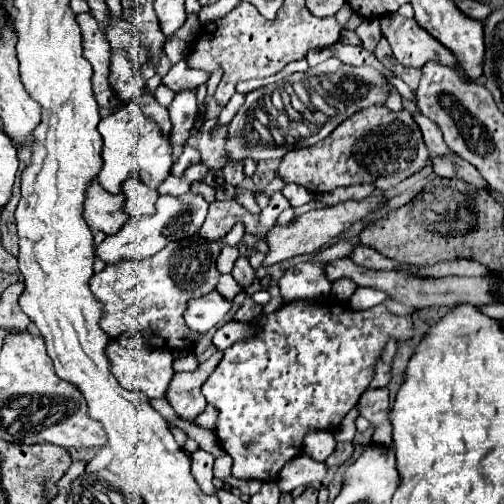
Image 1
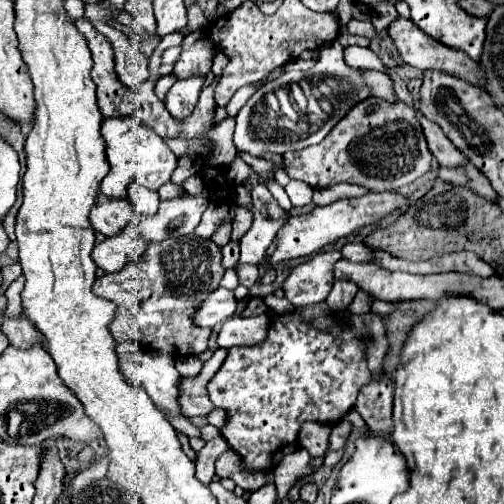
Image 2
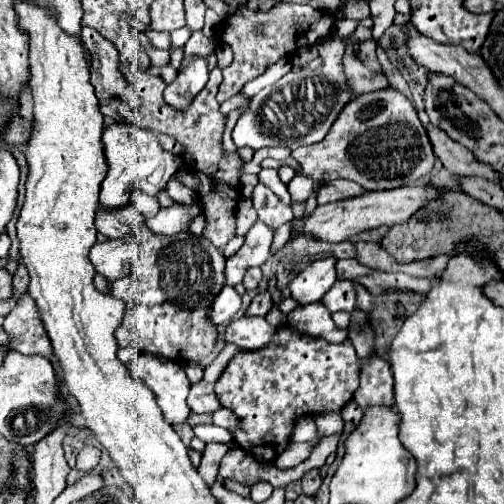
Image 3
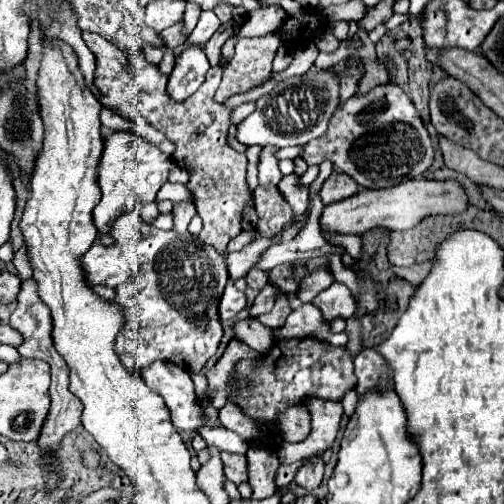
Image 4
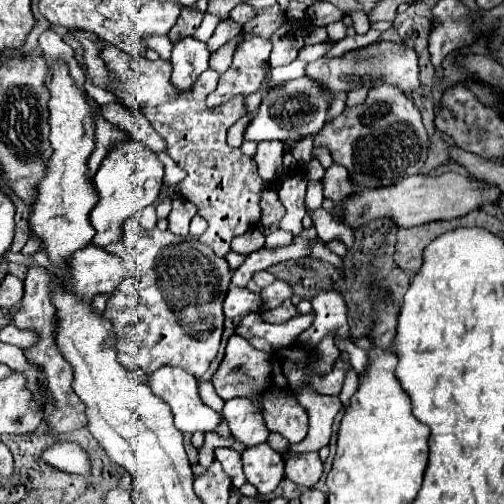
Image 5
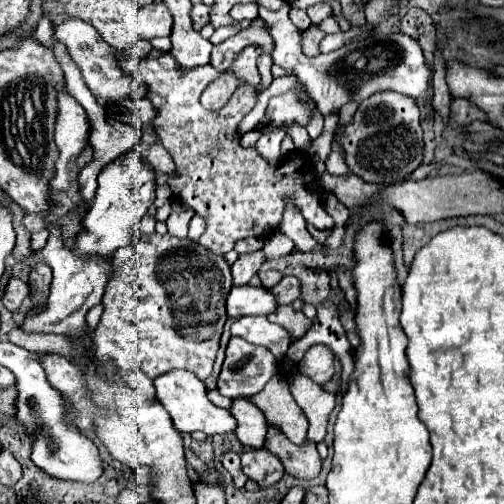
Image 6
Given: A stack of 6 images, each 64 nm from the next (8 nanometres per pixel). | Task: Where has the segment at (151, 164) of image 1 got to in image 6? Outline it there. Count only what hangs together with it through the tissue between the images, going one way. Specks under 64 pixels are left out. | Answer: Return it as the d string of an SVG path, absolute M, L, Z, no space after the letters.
M136 148L120 154L116 160L106 164L98 174L96 196L84 216L84 232L76 238L76 252L80 256L100 254L102 258L112 258L114 250L126 246L134 234L134 224L142 214L148 212L156 194L156 170L154 166L140 156Z

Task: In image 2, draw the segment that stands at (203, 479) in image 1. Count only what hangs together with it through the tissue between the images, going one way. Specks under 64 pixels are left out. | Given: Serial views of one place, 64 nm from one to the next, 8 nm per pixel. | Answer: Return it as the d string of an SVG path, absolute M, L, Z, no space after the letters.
M220 436L206 442L206 446L196 452L196 478L202 482L202 484L209 485L214 478L214 462L220 454L224 454L228 450L228 444L226 440L222 440Z

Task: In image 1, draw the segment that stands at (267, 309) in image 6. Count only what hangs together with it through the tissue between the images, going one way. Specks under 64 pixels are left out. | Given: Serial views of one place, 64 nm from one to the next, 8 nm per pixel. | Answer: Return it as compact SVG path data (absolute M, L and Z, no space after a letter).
M210 292L188 300L184 320L192 332L204 334L212 326L216 326L230 308L232 308L232 302L224 300L218 292Z

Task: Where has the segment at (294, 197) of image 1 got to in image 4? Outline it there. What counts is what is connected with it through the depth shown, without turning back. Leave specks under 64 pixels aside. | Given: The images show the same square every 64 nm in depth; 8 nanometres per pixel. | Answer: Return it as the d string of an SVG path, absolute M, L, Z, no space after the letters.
M310 166L306 172L304 172L304 174L298 178L298 182L296 182L296 184L298 184L300 188L308 188L308 186L310 186L310 184L316 180L318 174L319 166Z

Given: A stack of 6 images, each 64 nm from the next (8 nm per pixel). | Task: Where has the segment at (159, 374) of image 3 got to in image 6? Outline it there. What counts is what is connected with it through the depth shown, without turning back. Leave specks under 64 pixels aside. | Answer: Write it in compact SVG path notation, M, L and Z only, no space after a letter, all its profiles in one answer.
M168 370L168 372L160 374L154 380L154 388L156 388L156 398L166 406L168 414L174 420L174 428L178 432L188 432L190 434L194 430L200 430L206 436L214 438L214 436L226 436L226 434L236 430L236 420L232 418L232 414L228 410L224 410L224 408L216 408L206 398L206 388L202 386L202 380L192 376L192 372Z

